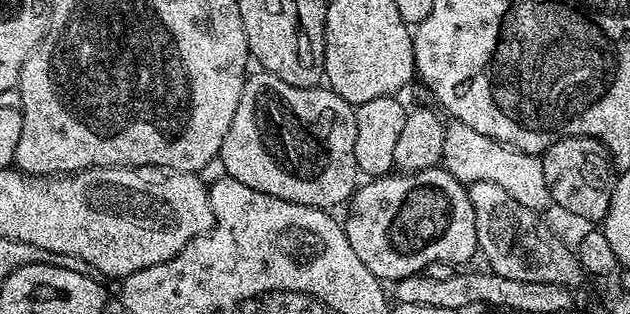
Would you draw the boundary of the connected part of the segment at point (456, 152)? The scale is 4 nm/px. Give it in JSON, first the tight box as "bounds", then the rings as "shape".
{"bounds":[442,121,552,212],"shape":[[[448,121],[443,127],[445,142],[443,144],[442,169],[448,170],[458,182],[488,182],[497,184],[497,188],[505,188],[517,204],[536,212],[543,212],[546,206],[552,205],[549,184],[545,184],[545,168],[543,159],[538,154],[526,154],[514,150],[512,146],[501,144],[489,136],[481,136],[469,124]]]}

